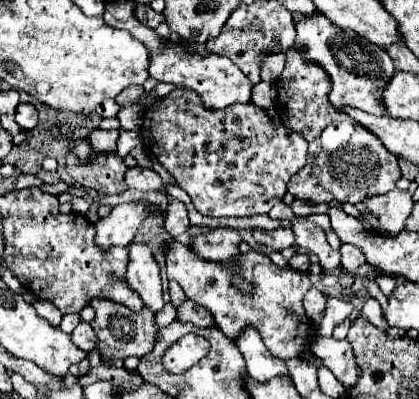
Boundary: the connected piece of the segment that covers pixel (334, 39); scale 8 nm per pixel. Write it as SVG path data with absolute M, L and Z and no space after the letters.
M308 16L296 22L296 32L296 46L304 46L304 56L320 64L330 74L332 92L328 98L336 108L344 108L344 104L348 104L348 108L360 108L368 114L388 114L384 112L384 104L380 104L380 88L392 80L392 72L396 68L386 50L356 36L356 32L336 28L336 24L332 24L326 16Z

